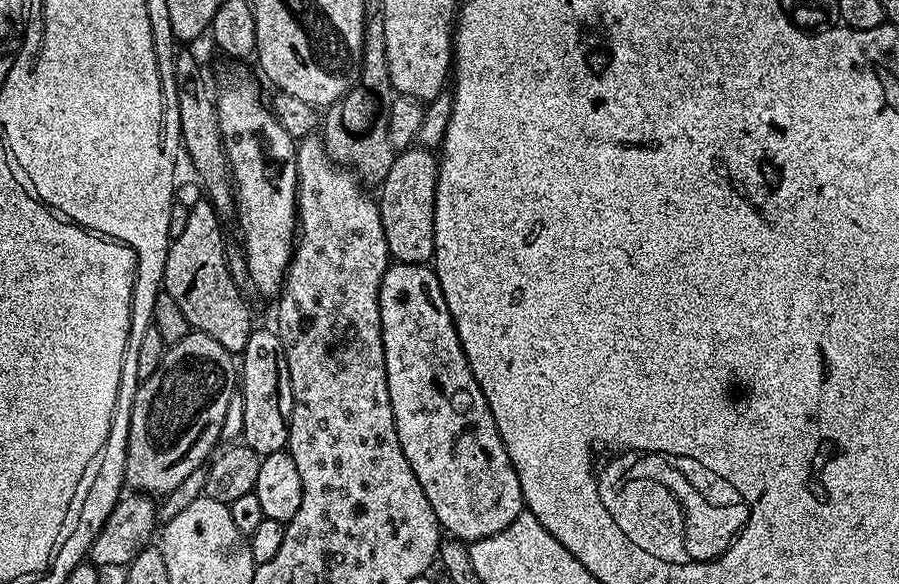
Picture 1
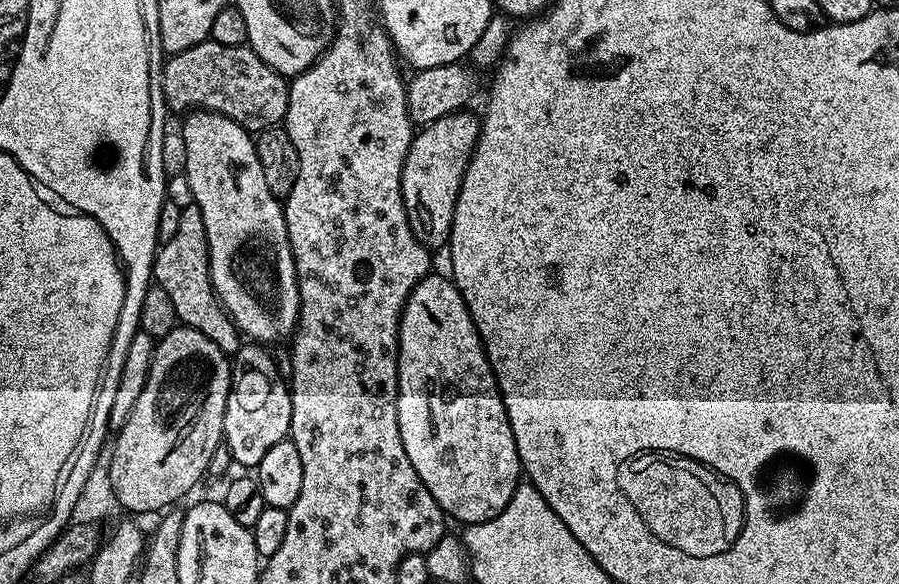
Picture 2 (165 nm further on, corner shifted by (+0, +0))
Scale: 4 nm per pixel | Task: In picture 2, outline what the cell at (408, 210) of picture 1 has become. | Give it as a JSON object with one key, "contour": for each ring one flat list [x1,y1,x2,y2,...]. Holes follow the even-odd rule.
{"contour":[[459,110,450,112,445,117,438,118,429,124,423,125,413,135,410,142,410,150,404,159,402,166,402,202,406,206,406,218,410,222,410,230,414,238,424,248,429,250,443,249,448,243,448,236,452,233,452,223,454,222,454,206,456,205,456,195,460,193,462,178,468,169,470,158,476,149,476,143,480,137,481,117,476,116,469,110]]}

